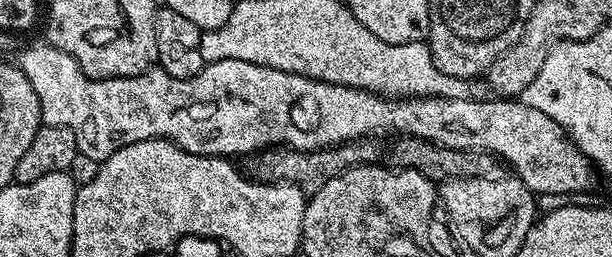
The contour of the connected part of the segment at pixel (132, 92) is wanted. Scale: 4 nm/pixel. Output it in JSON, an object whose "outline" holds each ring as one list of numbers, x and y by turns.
{"outline":[[40,43,31,45,22,54,21,60,19,59,19,67,23,70,27,82,31,82,35,94,39,94,42,121,48,126,59,126,60,128,71,130,75,134,78,153,84,159,86,156,87,159,94,160,94,162,106,160,108,156,115,154,115,150,123,150,123,146,131,146,135,142,143,142,144,140,170,140,178,148,187,150,191,154,234,158,233,156,245,156,248,152,257,154,262,150,268,150,274,146,295,148,298,152,315,152,318,148,331,148,338,144,348,144,350,140,369,138,377,134,373,132,397,132,393,134,421,136,433,144,442,144,448,148,462,148,465,152,479,152,482,154,494,152,495,155,502,156,514,168,510,169,515,173,517,179,525,183,537,196,542,196,543,194,559,194,560,196,572,197,574,195,573,192,587,191,593,184,593,176,595,177,594,165,579,150,579,146,573,141,573,137,566,132,565,128,559,126,559,122,547,118,547,114,543,114,543,110,535,110,531,106,521,103,520,99,517,98,490,98,483,102,452,100,451,98,439,98,438,96,426,96,424,98,386,98,374,92,363,92,360,88,348,88,342,84,324,84,321,80,312,80,299,74,275,70,271,66,259,66,255,62,239,62,235,58,227,58,214,64,206,64,205,67,199,70,199,74,195,74,189,80,171,78,171,74,164,72,160,66,148,68,146,72,138,76,115,78,114,80,93,80,77,65,77,60,74,56,67,54,63,50,59,50,51,43]]}

